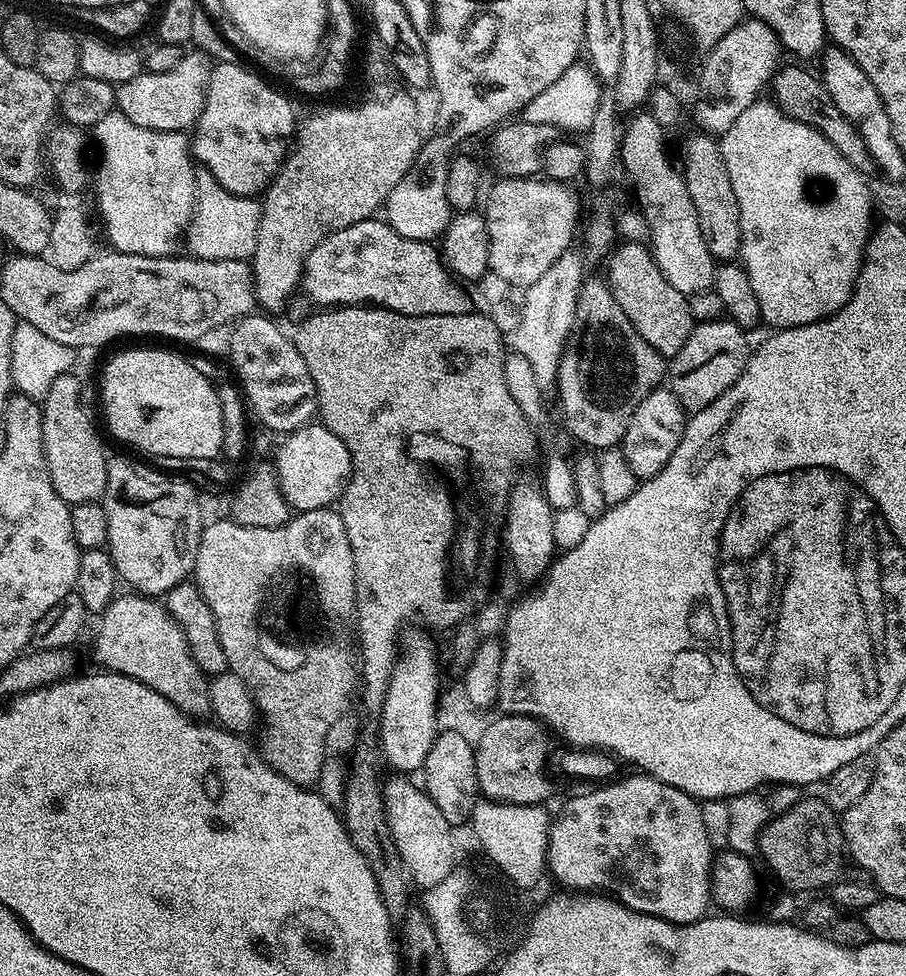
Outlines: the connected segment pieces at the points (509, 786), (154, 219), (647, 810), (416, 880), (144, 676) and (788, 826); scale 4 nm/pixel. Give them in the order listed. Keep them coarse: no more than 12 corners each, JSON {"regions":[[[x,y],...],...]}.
{"regions":[[[512,713],[474,742],[480,793],[541,805],[547,731]],[[107,112],[96,204],[118,252],[171,256],[196,205],[183,132]],[[647,774],[555,813],[548,867],[671,924],[709,915],[700,804]],[[419,783],[383,785],[394,846],[427,890],[457,871],[454,826]],[[117,594],[96,660],[187,716],[212,711],[209,676],[159,599]],[[824,798],[773,815],[758,854],[792,892],[827,889],[846,864]]]}

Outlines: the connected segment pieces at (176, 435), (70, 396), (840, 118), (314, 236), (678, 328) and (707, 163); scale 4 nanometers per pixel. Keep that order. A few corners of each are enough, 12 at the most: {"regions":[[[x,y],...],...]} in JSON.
{"regions":[[[128,348],[100,376],[113,438],[148,456],[222,453],[216,384],[187,355]],[[67,372],[42,401],[50,482],[70,506],[99,501],[110,456]],[[776,69],[771,99],[862,174],[877,166],[815,71]],[[377,87],[294,133],[250,258],[283,309],[330,234],[416,161],[413,93]],[[645,245],[611,249],[606,283],[665,358],[694,327]],[[699,130],[680,148],[686,190],[712,259],[742,242],[717,137]]]}

